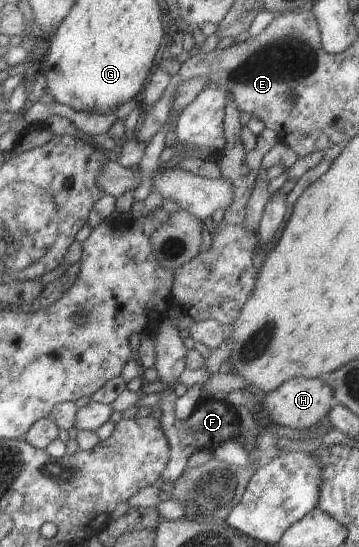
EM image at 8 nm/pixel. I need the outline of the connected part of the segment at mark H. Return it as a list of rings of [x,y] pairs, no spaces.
[[[291,377],[279,388],[271,393],[262,394],[262,412],[276,425],[287,428],[311,428],[325,420],[329,409],[333,406],[333,391],[331,387],[320,377],[306,379],[303,377]]]

